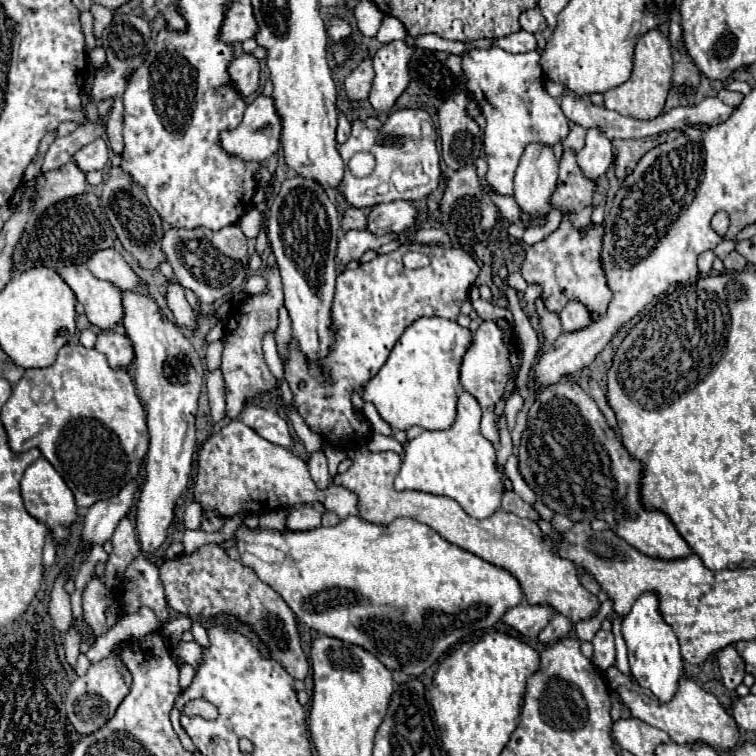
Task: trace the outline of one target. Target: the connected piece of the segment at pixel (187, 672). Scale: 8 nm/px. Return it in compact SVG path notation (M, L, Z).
M181 664L181 668L179 668L179 686L181 686L181 690L185 690L191 684L193 676L195 676L195 668L191 664Z

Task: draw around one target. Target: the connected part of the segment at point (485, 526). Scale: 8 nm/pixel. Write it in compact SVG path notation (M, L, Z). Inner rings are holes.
M353 448L349 450L353 458L353 466L337 474L333 482L357 494L357 516L373 522L373 524L391 524L399 516L413 518L437 530L445 540L465 548L483 560L509 570L521 584L525 598L529 604L549 604L559 614L567 616L573 624L581 620L589 620L597 616L599 600L587 588L581 586L577 576L577 566L567 560L559 558L553 540L541 532L541 528L527 518L519 518L511 512L497 510L493 516L485 520L477 520L469 516L455 500L445 496L433 496L425 492L397 492L393 488L393 480L401 466L401 456L395 452L369 452L367 448Z

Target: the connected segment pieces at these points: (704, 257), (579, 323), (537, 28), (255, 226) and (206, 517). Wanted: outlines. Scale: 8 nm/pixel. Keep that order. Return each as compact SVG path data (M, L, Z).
M707 250L707 252L703 252L703 254L699 256L699 262L697 262L697 266L699 266L699 272L701 272L701 276L707 276L707 274L709 274L713 260L715 260L715 254L713 254L711 250Z
M577 302L567 304L563 308L563 312L559 314L559 318L561 318L561 326L565 332L575 332L575 330L581 330L581 328L591 324L589 314L585 312L585 306L577 304Z
M531 8L531 10L525 10L521 16L519 16L519 24L525 32L543 32L547 30L547 24L545 24L545 18L541 16L541 12L537 8Z
M253 207L240 219L239 227L248 238L256 238L260 231L261 219L261 212Z
M203 512L201 516L201 530L205 532L217 532L223 528L223 524L225 524L225 518L219 516L217 512Z

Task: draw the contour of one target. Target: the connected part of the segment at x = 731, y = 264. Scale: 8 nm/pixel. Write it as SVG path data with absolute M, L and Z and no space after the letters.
M729 252L729 254L723 258L723 264L725 264L725 270L735 272L735 270L743 270L743 268L747 266L747 260L745 260L739 252Z

